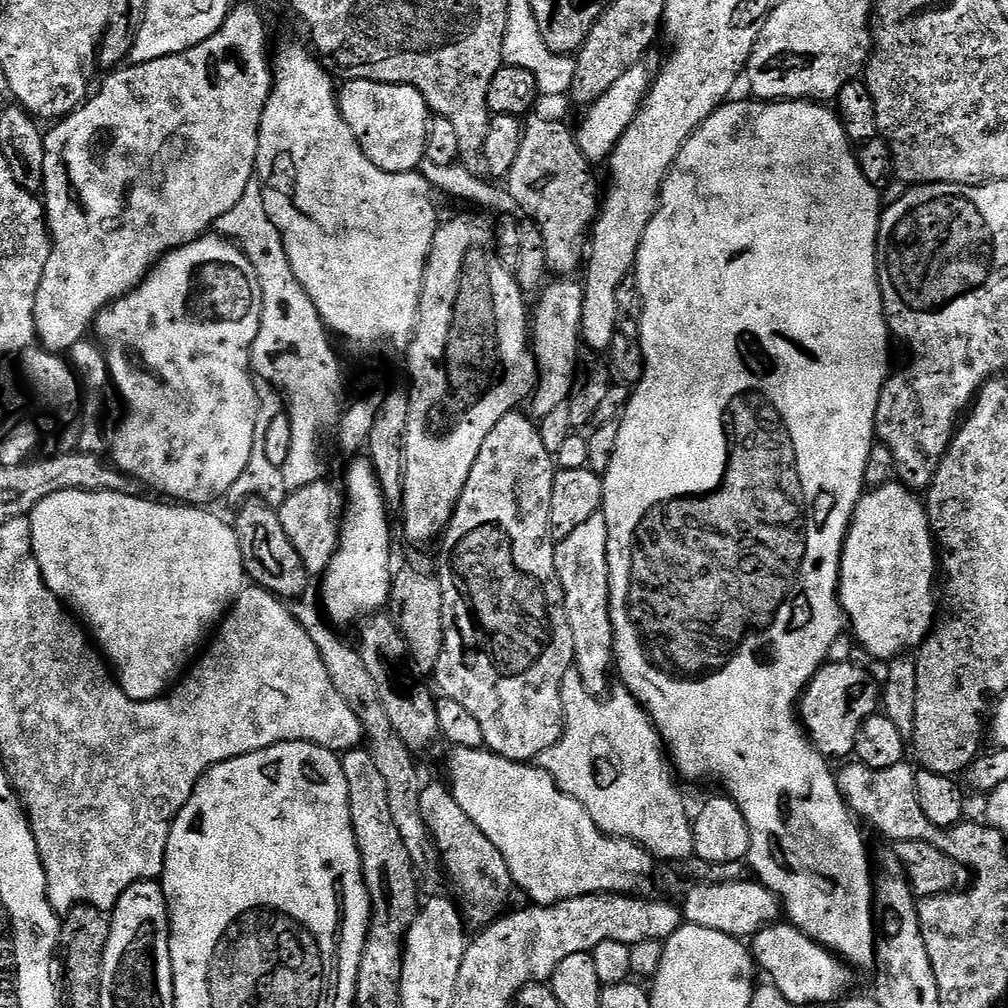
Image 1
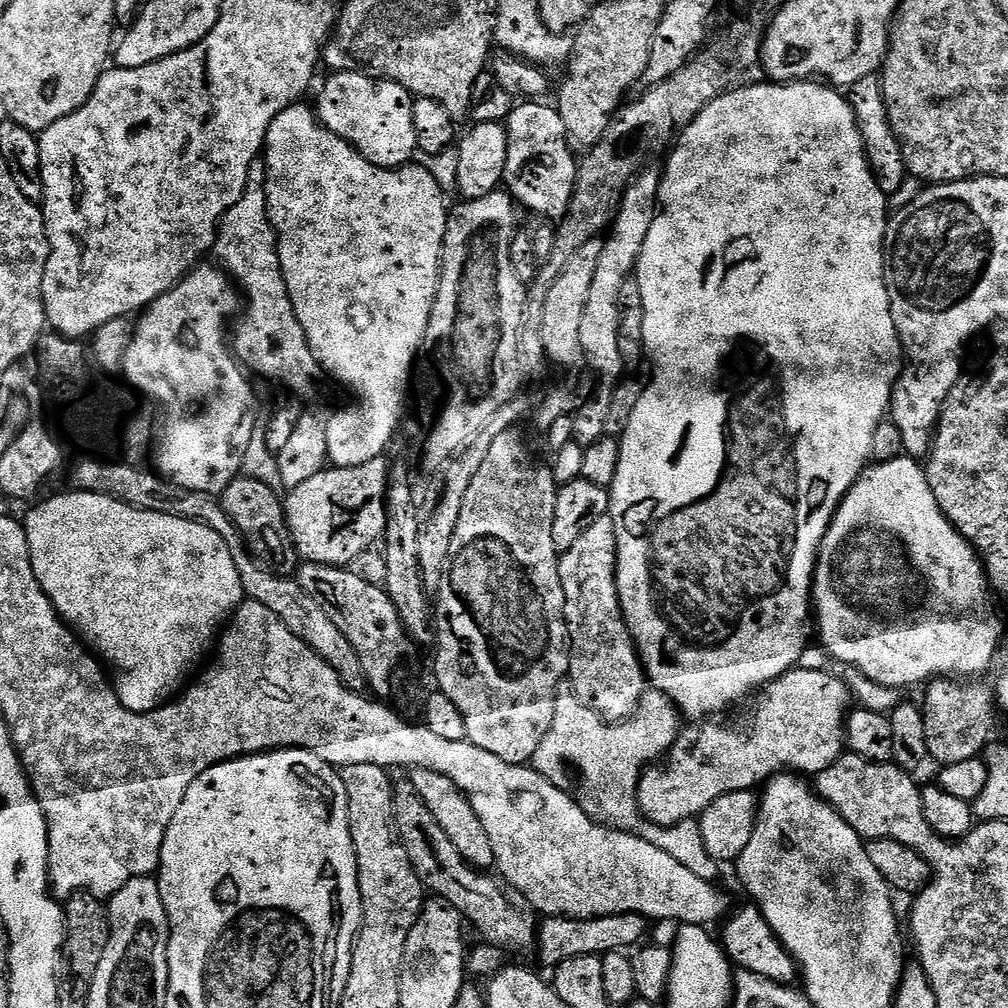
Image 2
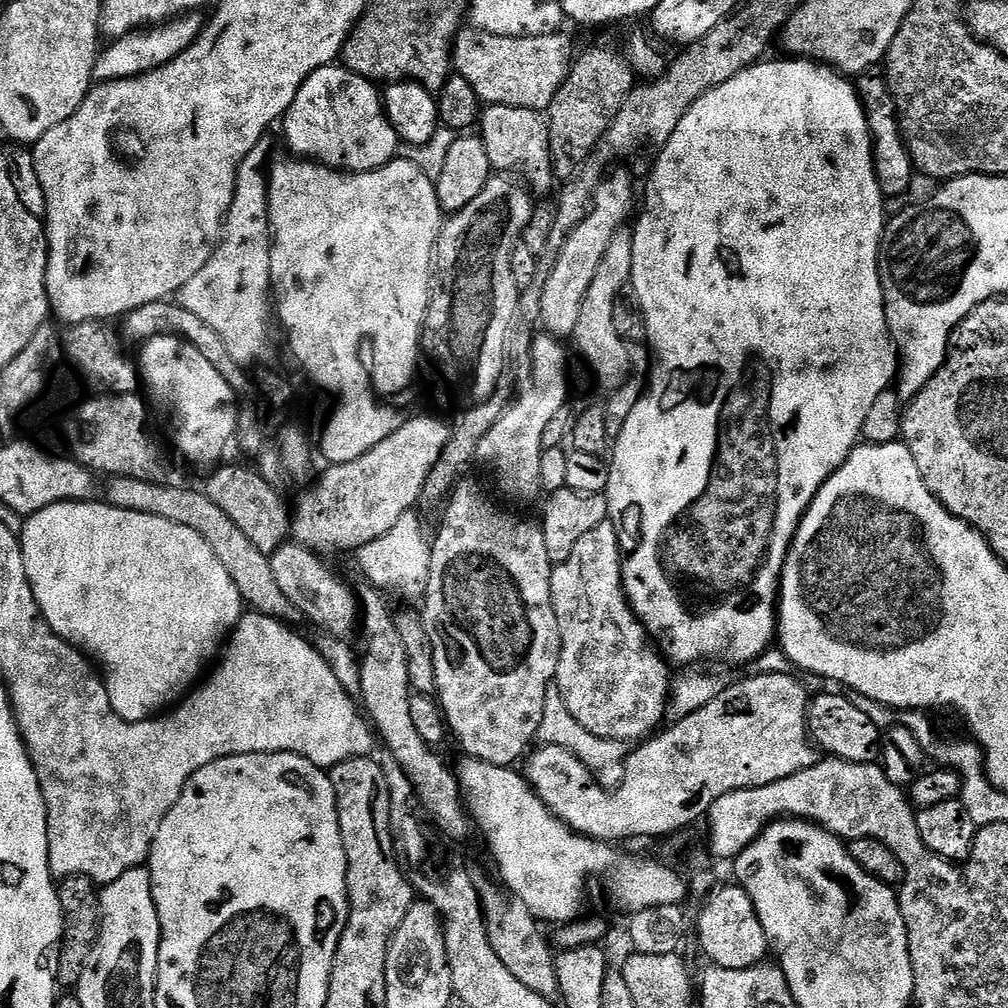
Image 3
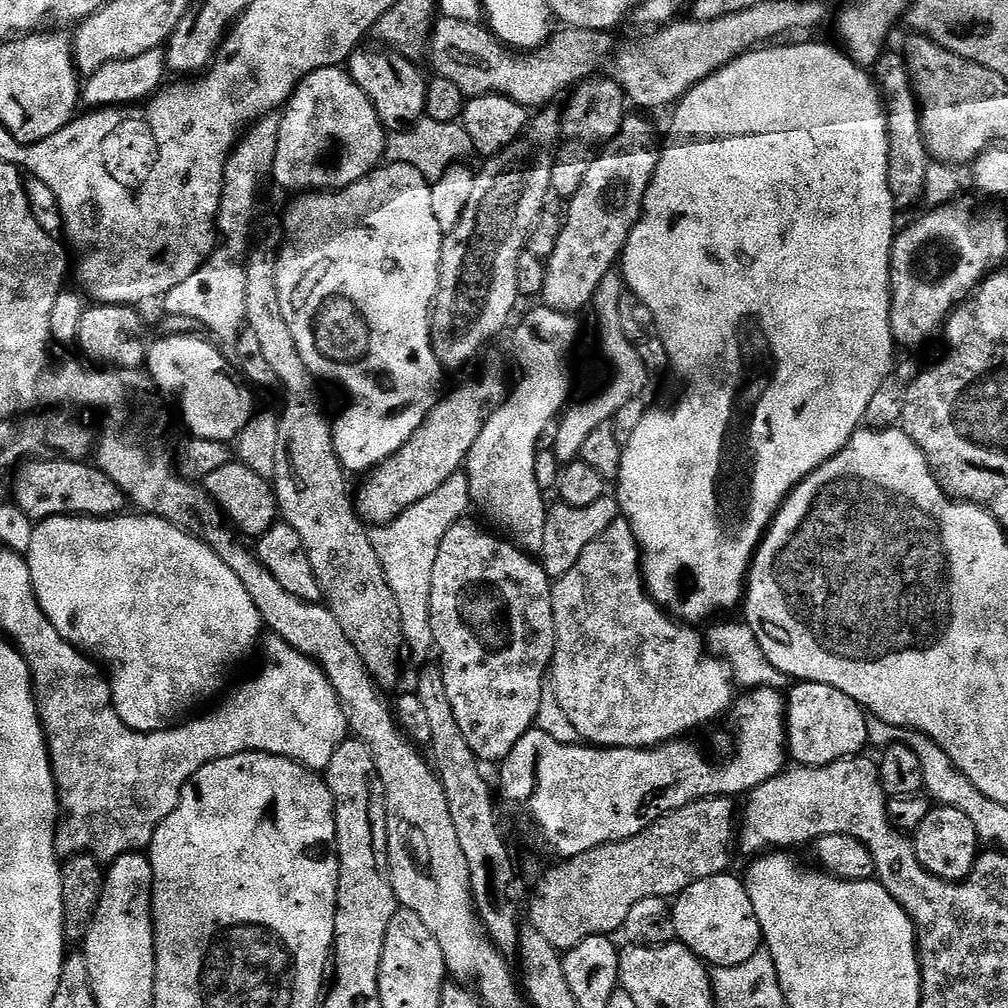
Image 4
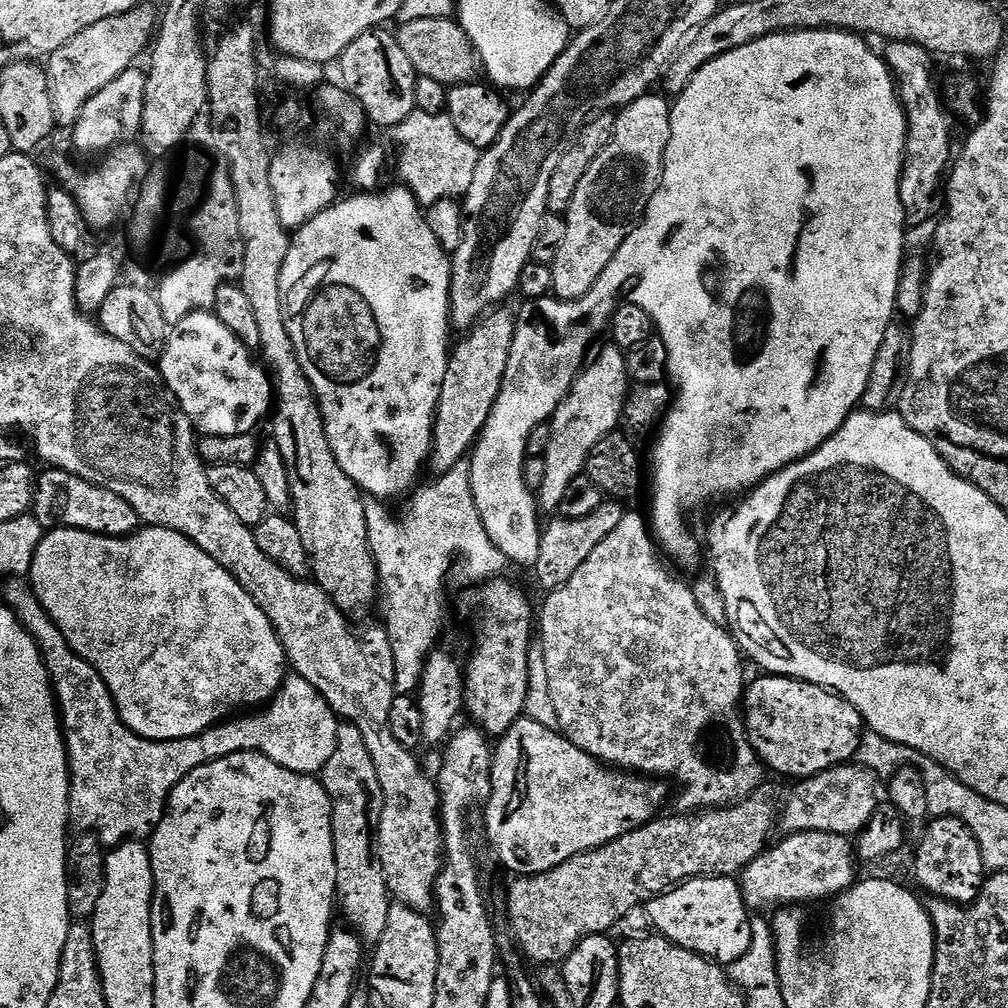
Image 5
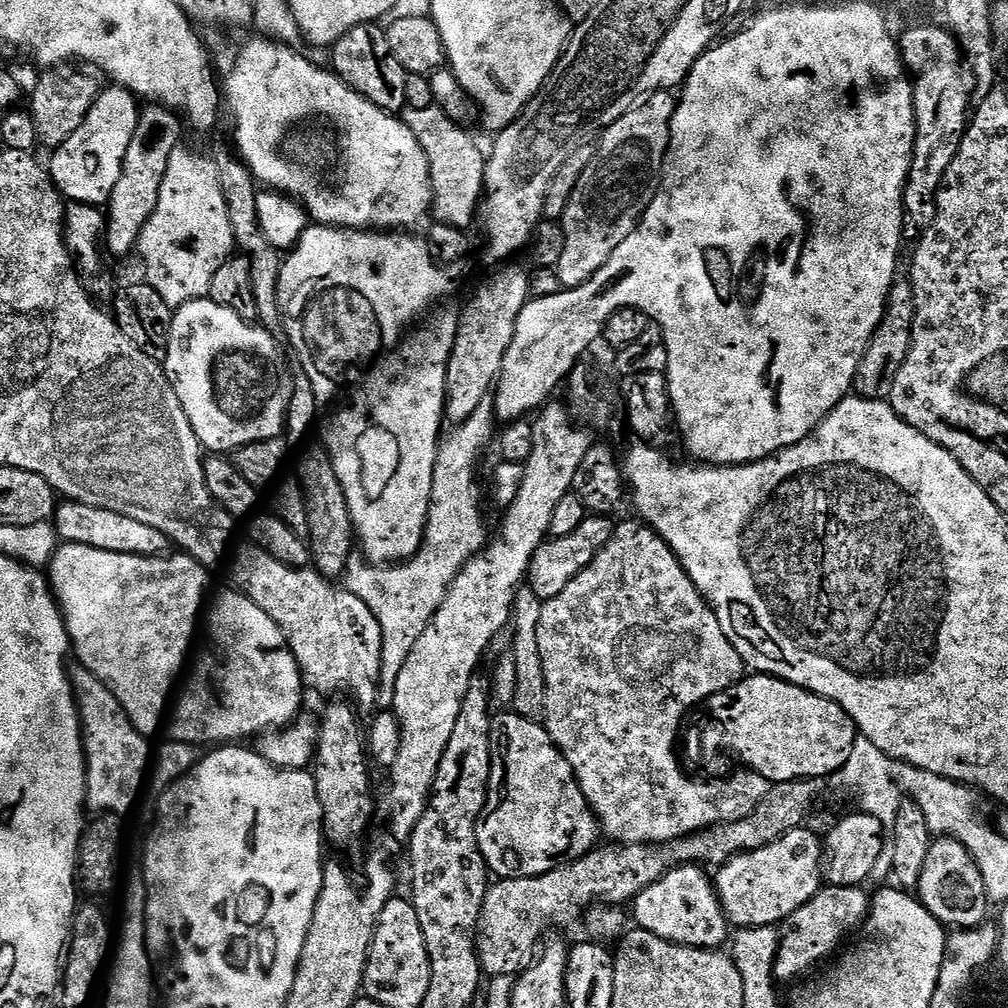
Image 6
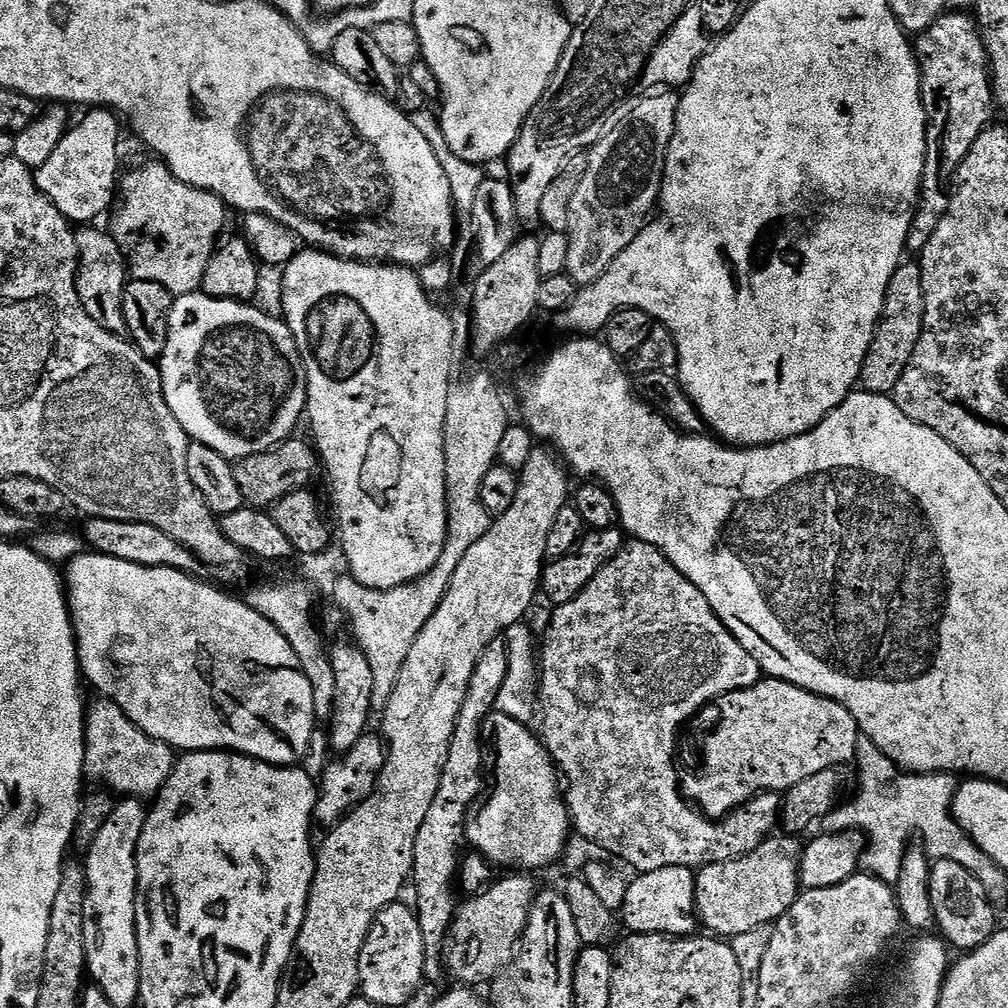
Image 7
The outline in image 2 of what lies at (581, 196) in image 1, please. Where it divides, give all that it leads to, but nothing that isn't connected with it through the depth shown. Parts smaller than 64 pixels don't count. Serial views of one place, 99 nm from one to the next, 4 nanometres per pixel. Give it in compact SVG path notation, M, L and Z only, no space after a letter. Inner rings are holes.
M520 102L508 115L506 127L509 149L507 151L503 187L521 209L529 208L534 215L548 222L559 222L568 213L570 198L576 189L577 153L573 152L566 138L566 126L562 126L559 107L544 102Z

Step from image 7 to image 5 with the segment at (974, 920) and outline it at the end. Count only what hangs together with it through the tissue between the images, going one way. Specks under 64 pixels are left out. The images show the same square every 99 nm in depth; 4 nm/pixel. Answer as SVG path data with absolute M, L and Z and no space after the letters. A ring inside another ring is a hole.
M956 816L935 817L925 827L926 834L916 850L914 868L919 884L931 897L953 904L972 904L980 896L986 869L973 832Z

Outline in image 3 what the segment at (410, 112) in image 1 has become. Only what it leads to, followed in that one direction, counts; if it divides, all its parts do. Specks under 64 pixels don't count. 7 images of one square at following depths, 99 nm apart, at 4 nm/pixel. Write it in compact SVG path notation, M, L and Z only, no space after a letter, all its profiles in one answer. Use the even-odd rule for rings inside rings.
M329 66L314 70L298 90L292 105L282 117L284 136L297 157L315 160L341 172L378 172L387 169L397 159L402 141L384 111L384 97L373 81L343 66Z

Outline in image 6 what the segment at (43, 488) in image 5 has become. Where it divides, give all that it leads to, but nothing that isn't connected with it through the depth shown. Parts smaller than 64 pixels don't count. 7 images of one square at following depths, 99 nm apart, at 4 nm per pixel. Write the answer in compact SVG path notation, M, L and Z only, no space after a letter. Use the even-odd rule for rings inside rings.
M64 500L57 503L54 511L54 527L57 537L69 544L94 546L94 550L110 550L110 554L138 554L139 556L158 556L167 553L170 541L162 530L146 526L126 514L114 510L102 510L98 506L86 506L77 500Z

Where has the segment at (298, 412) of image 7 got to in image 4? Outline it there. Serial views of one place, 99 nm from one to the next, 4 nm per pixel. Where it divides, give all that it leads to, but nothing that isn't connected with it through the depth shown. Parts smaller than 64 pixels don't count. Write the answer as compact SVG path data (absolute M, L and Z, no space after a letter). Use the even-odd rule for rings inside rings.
M200 334L161 335L161 340L157 344L155 341L154 344L155 351L156 348L160 351L160 357L157 360L155 357L151 361L150 375L161 393L170 392L176 395L180 402L186 400L206 404L204 412L190 412L184 420L185 426L189 428L187 431L191 435L232 442L254 414L252 396L243 388L245 385L238 379L229 357L227 360L215 348L217 345L211 339L203 340L202 337L203 335Z

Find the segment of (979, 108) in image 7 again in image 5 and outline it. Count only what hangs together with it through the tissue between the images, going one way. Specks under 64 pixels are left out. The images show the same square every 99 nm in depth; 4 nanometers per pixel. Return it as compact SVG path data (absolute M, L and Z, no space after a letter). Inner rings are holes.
M890 40L883 47L882 55L888 63L888 69L892 71L892 79L896 81L900 105L904 108L904 117L908 123L904 168L900 171L900 197L904 219L909 225L924 224L936 208L936 195L939 192L941 195L945 169L949 167L954 156L952 128L948 125L948 112L944 109L944 100L940 97L936 76L932 73L933 53L927 52L914 42Z

